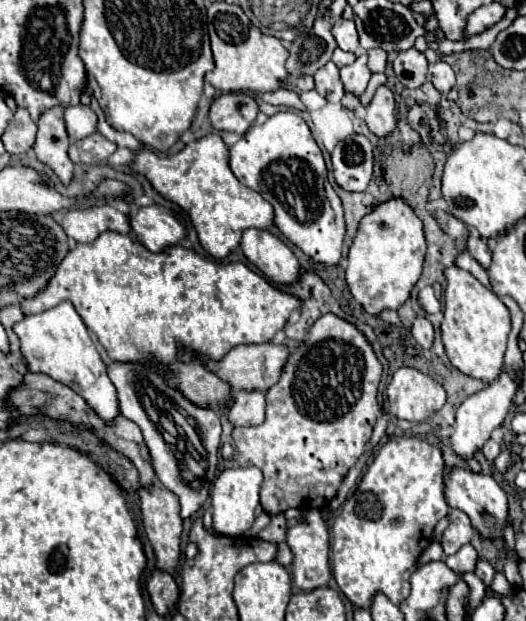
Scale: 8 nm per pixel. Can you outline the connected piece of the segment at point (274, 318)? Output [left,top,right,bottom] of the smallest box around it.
[20,231,300,407]

